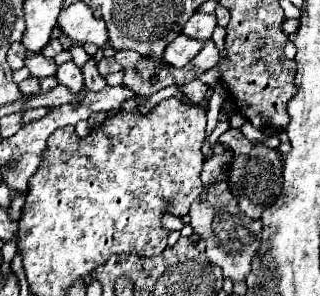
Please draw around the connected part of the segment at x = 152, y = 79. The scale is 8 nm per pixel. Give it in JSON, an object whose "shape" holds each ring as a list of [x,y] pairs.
{"shape":[[[208,39],[208,41],[204,43],[204,47],[200,49],[200,53],[198,53],[188,65],[184,65],[184,67],[180,67],[180,69],[178,69],[178,67],[172,67],[172,65],[158,63],[158,61],[154,61],[154,57],[138,55],[138,53],[132,53],[132,51],[118,51],[118,53],[114,55],[114,59],[124,67],[124,73],[126,73],[124,85],[126,85],[126,87],[134,89],[134,93],[152,95],[152,93],[156,93],[156,91],[160,91],[160,89],[164,89],[164,87],[170,87],[170,85],[180,87],[180,85],[184,85],[184,83],[194,81],[200,73],[212,69],[212,67],[218,63],[220,55],[218,55],[218,47],[214,45],[214,41]]]}

